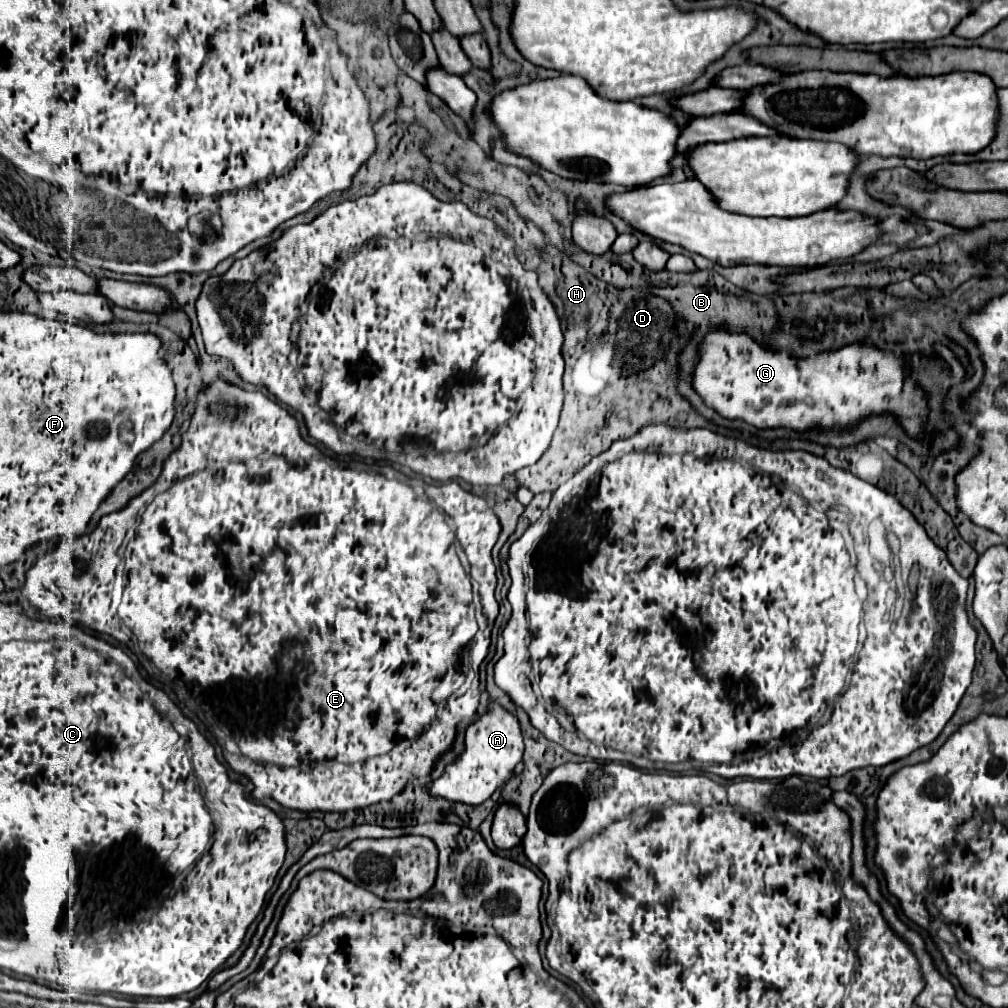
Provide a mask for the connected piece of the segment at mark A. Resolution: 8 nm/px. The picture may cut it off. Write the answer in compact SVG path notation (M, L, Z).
M490 703L488 713L470 725L470 739L466 739L464 753L446 767L442 777L428 785L430 795L440 795L452 803L460 801L468 805L480 805L498 787L502 787L508 777L512 777L512 769L522 761L522 751L524 741L518 719L504 711L498 703Z

